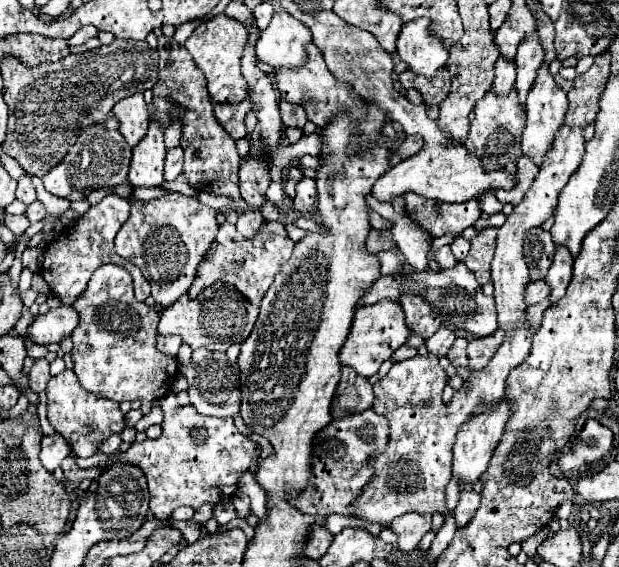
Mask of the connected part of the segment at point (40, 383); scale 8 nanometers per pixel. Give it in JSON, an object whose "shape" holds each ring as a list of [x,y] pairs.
{"shape":[[[36,359],[32,371],[30,371],[30,389],[34,393],[44,393],[46,387],[48,387],[48,381],[50,381],[50,365],[46,359]]]}

